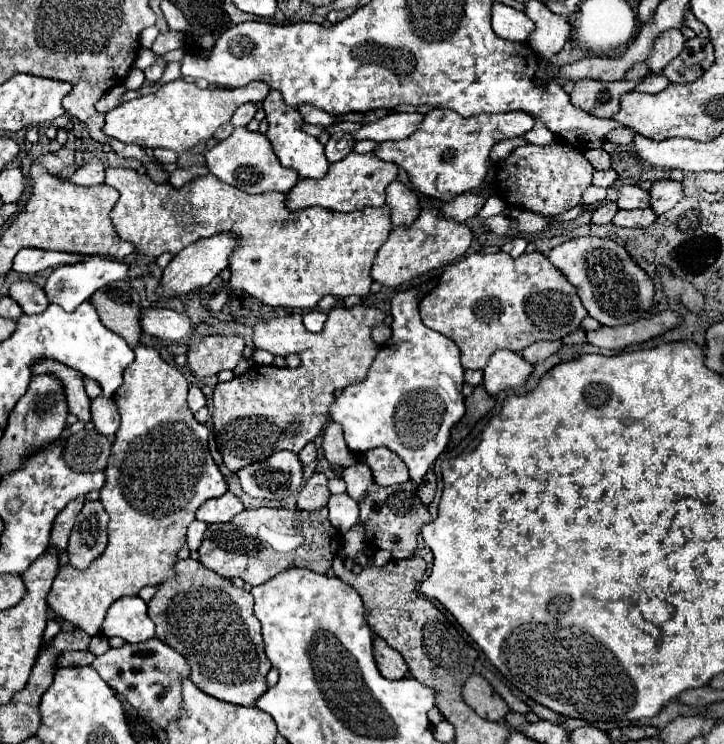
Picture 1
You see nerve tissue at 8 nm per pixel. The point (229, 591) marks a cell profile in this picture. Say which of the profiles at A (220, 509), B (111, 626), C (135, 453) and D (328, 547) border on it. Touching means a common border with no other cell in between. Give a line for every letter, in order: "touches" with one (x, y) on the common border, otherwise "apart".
A: apart
B: touches (151, 620)
C: touches (171, 577)
D: touches (212, 570)

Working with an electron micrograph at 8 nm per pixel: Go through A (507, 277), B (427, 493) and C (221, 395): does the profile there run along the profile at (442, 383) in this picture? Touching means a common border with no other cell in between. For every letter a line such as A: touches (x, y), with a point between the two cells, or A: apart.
A: touches (441, 334)
B: touches (423, 477)
C: touches (366, 372)

